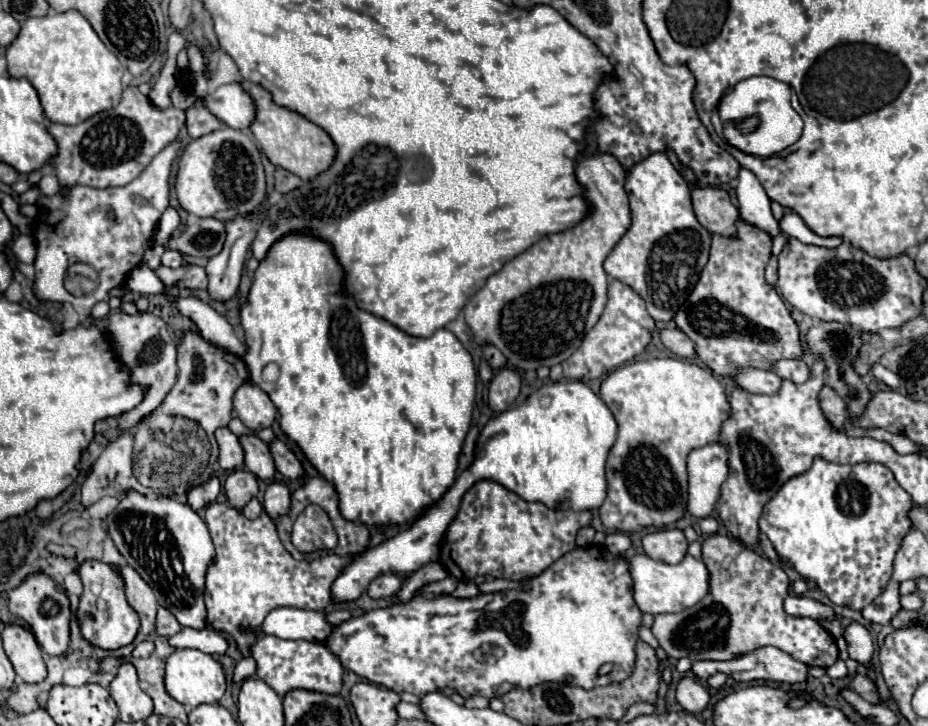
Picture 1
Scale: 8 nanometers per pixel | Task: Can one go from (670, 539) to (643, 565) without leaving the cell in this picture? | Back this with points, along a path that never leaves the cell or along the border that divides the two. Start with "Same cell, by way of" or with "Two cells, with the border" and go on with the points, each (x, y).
Two cells, with the border (641, 552), (656, 561), (662, 561), (662, 563), (667, 564), (680, 563), (687, 554)

